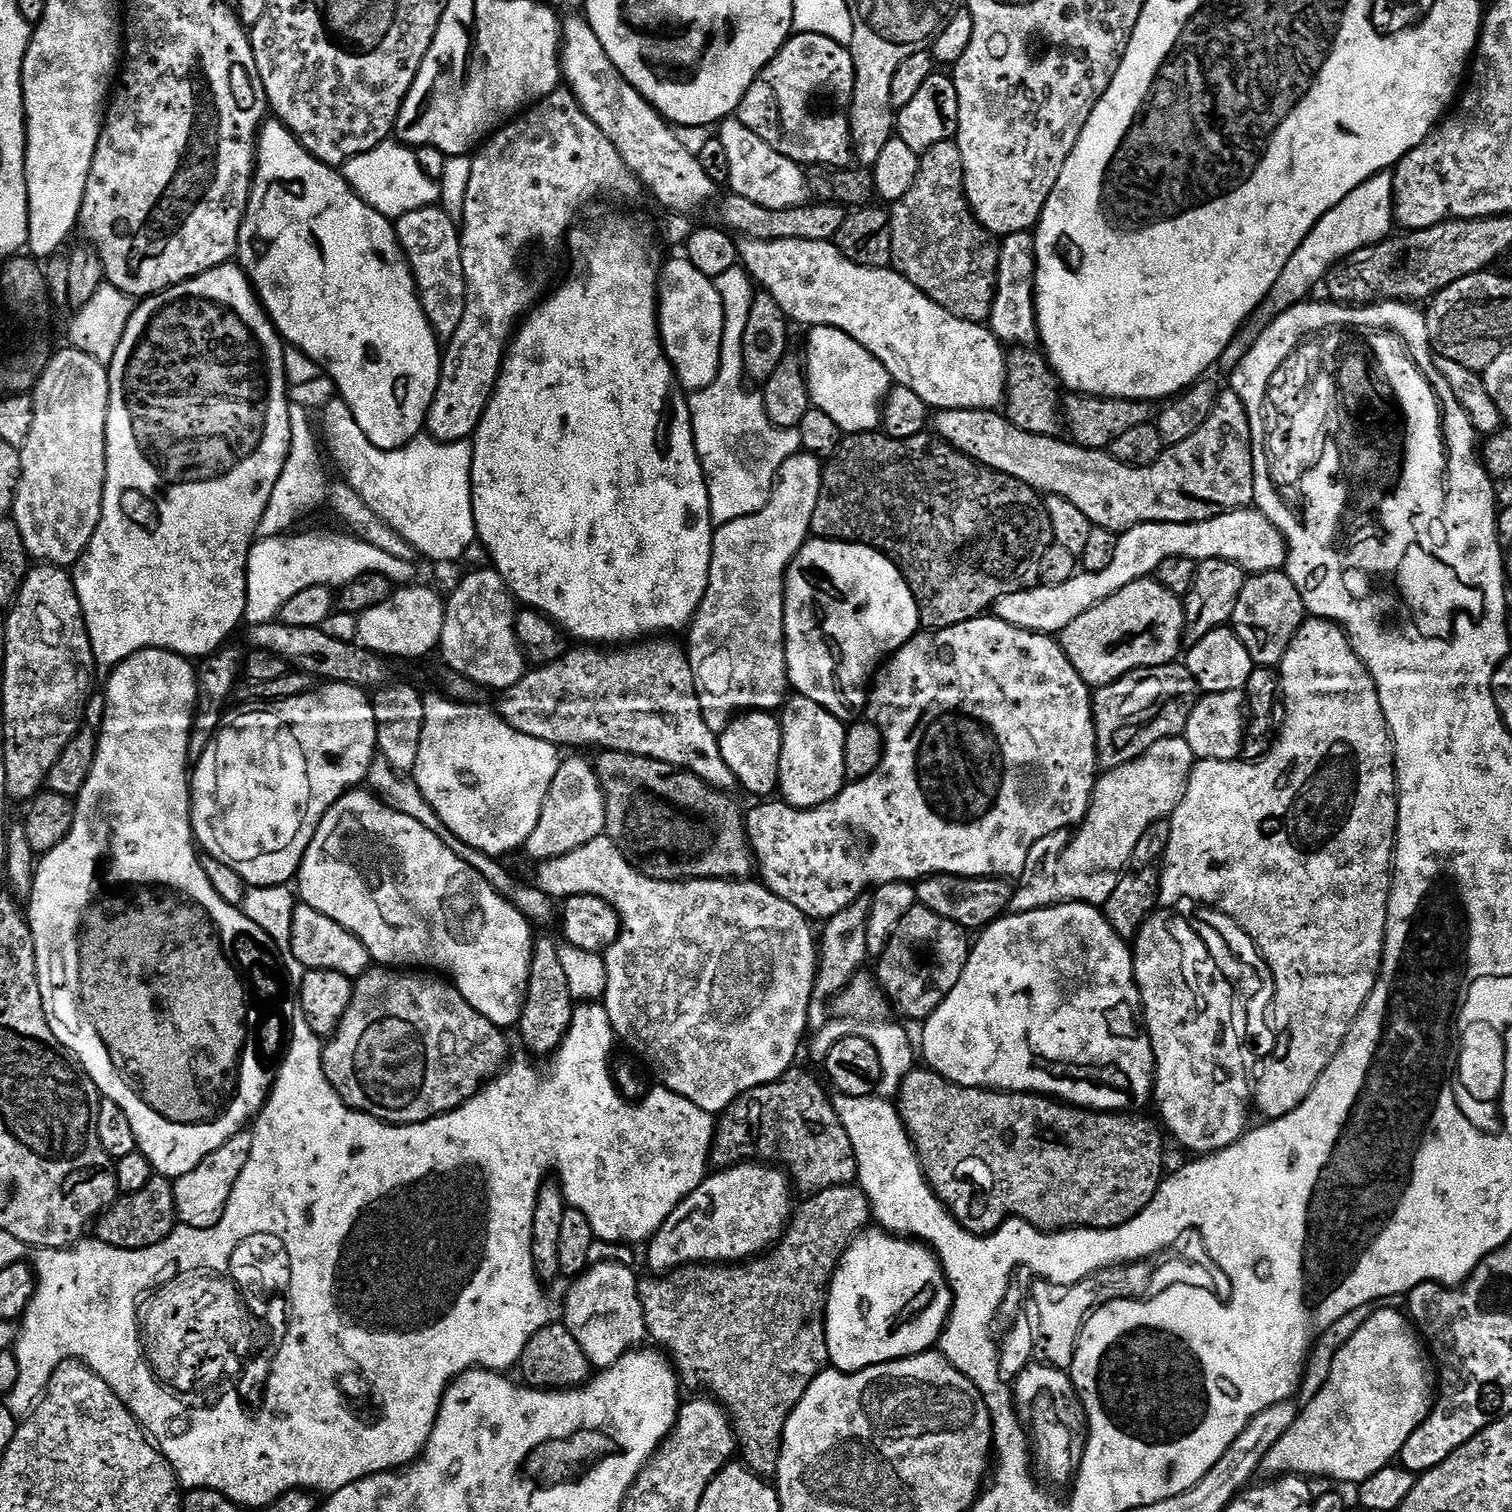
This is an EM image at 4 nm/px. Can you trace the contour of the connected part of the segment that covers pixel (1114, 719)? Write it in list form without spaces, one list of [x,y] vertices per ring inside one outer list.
[[[1180,662],[1134,670],[1113,684],[1097,687],[1092,696],[1097,761],[1105,769],[1117,768],[1150,750],[1154,742],[1181,735],[1197,699],[1196,679]]]

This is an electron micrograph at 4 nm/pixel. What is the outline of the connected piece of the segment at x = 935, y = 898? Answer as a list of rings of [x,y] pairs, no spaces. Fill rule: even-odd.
[[[926,876],[915,881],[916,904],[926,910],[934,910],[934,914],[942,918],[950,918],[950,922],[965,930],[983,930],[1009,909],[1013,889],[1010,884],[1008,888],[1008,884],[1007,879],[991,876]]]

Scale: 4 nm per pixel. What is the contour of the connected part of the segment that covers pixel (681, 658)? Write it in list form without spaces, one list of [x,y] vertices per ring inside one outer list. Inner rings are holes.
[[[644,638],[639,642],[629,643],[627,646],[617,647],[615,650],[601,650],[596,646],[576,646],[576,649],[565,651],[561,660],[555,660],[552,664],[533,667],[525,671],[524,676],[514,687],[507,689],[500,700],[498,715],[505,720],[514,730],[522,734],[530,734],[530,738],[538,738],[542,742],[550,742],[557,746],[572,748],[568,750],[584,750],[580,748],[592,748],[591,750],[607,750],[609,752],[629,752],[635,756],[654,758],[658,762],[672,764],[676,768],[685,768],[687,772],[693,772],[702,782],[706,782],[711,788],[732,790],[737,787],[736,779],[730,774],[730,768],[722,762],[720,754],[720,741],[717,733],[710,730],[710,726],[704,720],[704,713],[700,710],[700,704],[696,701],[696,688],[692,684],[692,672],[688,669],[688,658],[683,647],[675,644],[672,638]]]

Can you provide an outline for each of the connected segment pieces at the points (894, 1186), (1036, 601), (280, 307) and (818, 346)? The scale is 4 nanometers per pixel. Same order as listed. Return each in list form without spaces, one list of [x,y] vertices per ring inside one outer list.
[[[837,1095],[834,1100],[836,1117],[840,1125],[846,1130],[850,1138],[852,1152],[856,1155],[856,1180],[861,1192],[868,1199],[870,1216],[883,1231],[891,1232],[894,1236],[905,1238],[913,1235],[912,1228],[940,1228],[946,1221],[946,1209],[935,1192],[924,1179],[924,1172],[920,1169],[920,1160],[907,1136],[904,1124],[900,1121],[900,1113],[884,1100],[875,1100],[875,1095],[842,1096]]]
[[[1104,567],[1075,574],[1061,585],[1029,586],[1023,592],[1006,594],[994,605],[994,615],[1010,626],[1025,628],[1027,632],[1059,634],[1078,614],[1086,614],[1096,604],[1110,598],[1110,582],[1104,576]]]
[[[275,118],[265,119],[260,135],[256,141],[256,174],[252,182],[252,193],[248,199],[248,205],[246,206],[246,214],[244,215],[244,221],[240,227],[240,247],[238,249],[238,264],[239,267],[244,269],[244,273],[247,274],[249,282],[252,283],[252,289],[256,291],[256,295],[261,304],[264,305],[264,309],[268,311],[268,316],[272,319],[272,325],[280,332],[280,339],[284,341],[285,345],[297,348],[304,356],[309,356],[314,363],[317,364],[317,369],[322,370],[323,375],[327,376],[333,384],[336,385],[336,390],[339,399],[350,406],[350,410],[354,414],[354,418],[358,422],[358,426],[362,430],[362,434],[366,434],[366,438],[375,448],[381,448],[382,450],[394,450],[395,448],[401,448],[406,446],[410,441],[416,439],[425,431],[426,421],[428,418],[428,411],[432,405],[432,399],[436,397],[436,391],[438,390],[438,382],[440,381],[440,361],[442,359],[442,344],[441,341],[432,333],[432,327],[430,322],[426,318],[426,314],[422,310],[422,302],[420,301],[420,295],[416,293],[416,279],[412,276],[412,267],[408,264],[408,259],[404,257],[404,251],[402,246],[398,242],[396,237],[396,226],[393,221],[387,220],[382,214],[378,214],[378,210],[374,210],[370,206],[366,206],[366,202],[362,202],[362,198],[358,198],[358,194],[354,194],[354,190],[348,183],[345,182],[343,175],[333,165],[323,164],[318,158],[314,158],[311,154],[296,141],[296,135],[283,124],[281,120]]]
[[[812,328],[809,331],[808,345],[802,351],[804,376],[808,380],[808,398],[813,409],[824,411],[833,419],[839,431],[844,434],[874,432],[882,424],[882,405],[884,397],[893,387],[890,373],[865,350],[854,338],[850,338],[837,328]]]

